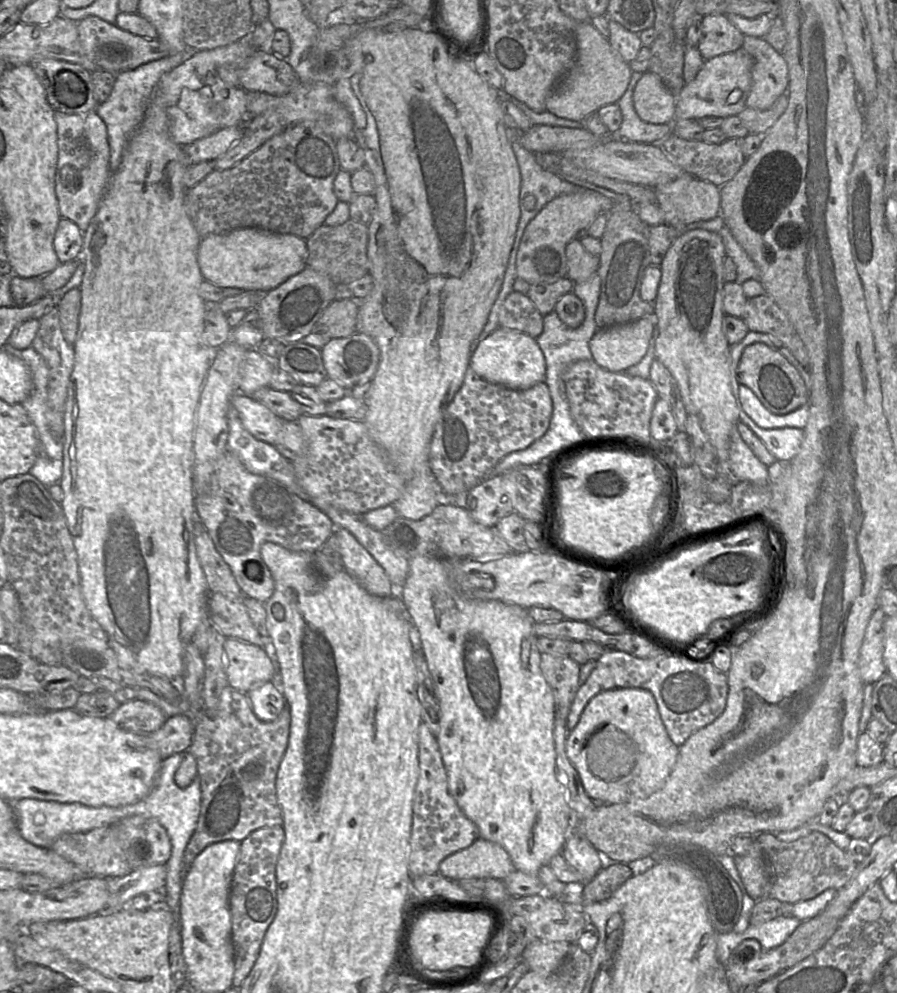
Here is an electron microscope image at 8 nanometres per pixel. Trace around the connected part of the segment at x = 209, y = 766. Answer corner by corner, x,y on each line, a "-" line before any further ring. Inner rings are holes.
230,685
222,695
216,715
203,714
195,717
194,736
188,750
196,758
201,787
201,809
197,827
184,850
185,874
194,859
211,844
225,840
241,842
257,829
283,827
283,811
276,796
276,777
288,745
290,723
288,705
285,704
274,721
263,722
254,714
247,694
233,689

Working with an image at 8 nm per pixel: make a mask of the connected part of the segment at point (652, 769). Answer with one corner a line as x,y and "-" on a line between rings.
617,688
595,695
566,739
566,756
576,769
585,792
597,804
645,799
662,789
675,766
679,748
667,733
654,696
639,688

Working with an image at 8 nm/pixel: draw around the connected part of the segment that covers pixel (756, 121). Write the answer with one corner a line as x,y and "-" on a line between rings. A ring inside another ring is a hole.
788,88
776,102
765,110
746,107
737,116
750,134
763,136
783,114
788,104

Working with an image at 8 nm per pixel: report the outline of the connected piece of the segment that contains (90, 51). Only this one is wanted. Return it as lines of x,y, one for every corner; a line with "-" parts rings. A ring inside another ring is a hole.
88,16
76,22
78,22
79,40
84,52
100,70
118,73
169,56
168,47
159,39
148,39
132,34
96,16

